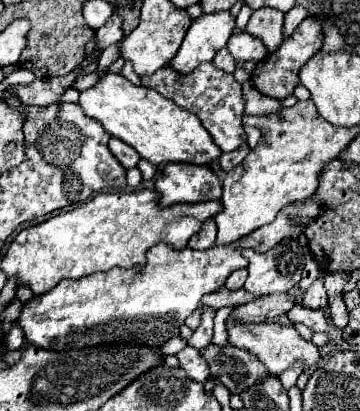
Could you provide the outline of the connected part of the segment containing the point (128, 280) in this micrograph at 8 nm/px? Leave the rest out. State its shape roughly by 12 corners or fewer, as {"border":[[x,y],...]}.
{"border":[[308,198],[208,250],[62,280],[22,304],[26,342],[160,346],[244,268],[324,212]]}

